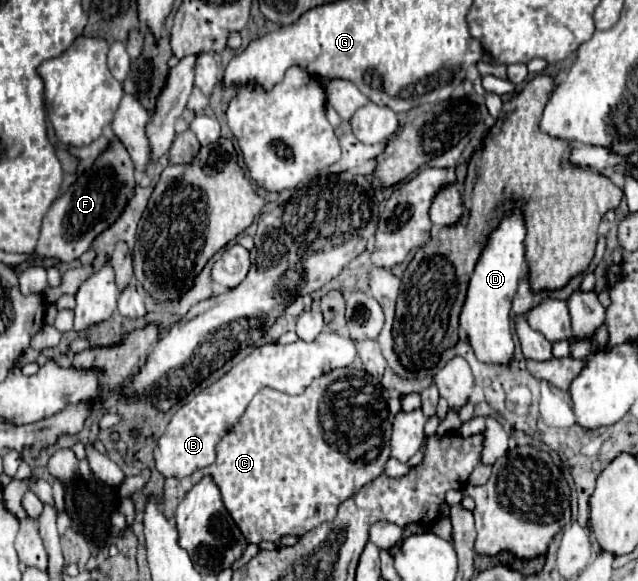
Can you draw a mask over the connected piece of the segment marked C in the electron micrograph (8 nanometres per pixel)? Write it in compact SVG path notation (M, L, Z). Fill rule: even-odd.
M339 368L323 374L301 396L261 388L243 414L243 420L219 442L217 462L197 470L191 476L191 482L197 484L203 476L213 478L225 508L251 544L263 540L275 542L287 534L303 536L323 522L333 520L341 502L383 474L391 456L389 442L393 418L399 412L401 400L391 398L365 370Z

